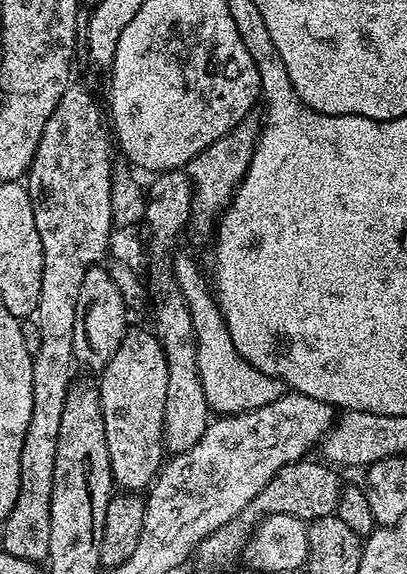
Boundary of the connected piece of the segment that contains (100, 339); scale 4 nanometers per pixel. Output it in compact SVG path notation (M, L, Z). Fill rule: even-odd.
M102 265L91 267L82 277L82 289L78 293L78 309L74 317L74 357L77 364L88 371L99 373L114 357L118 345L124 339L124 332L129 330L129 308L126 306L122 293L109 270Z

